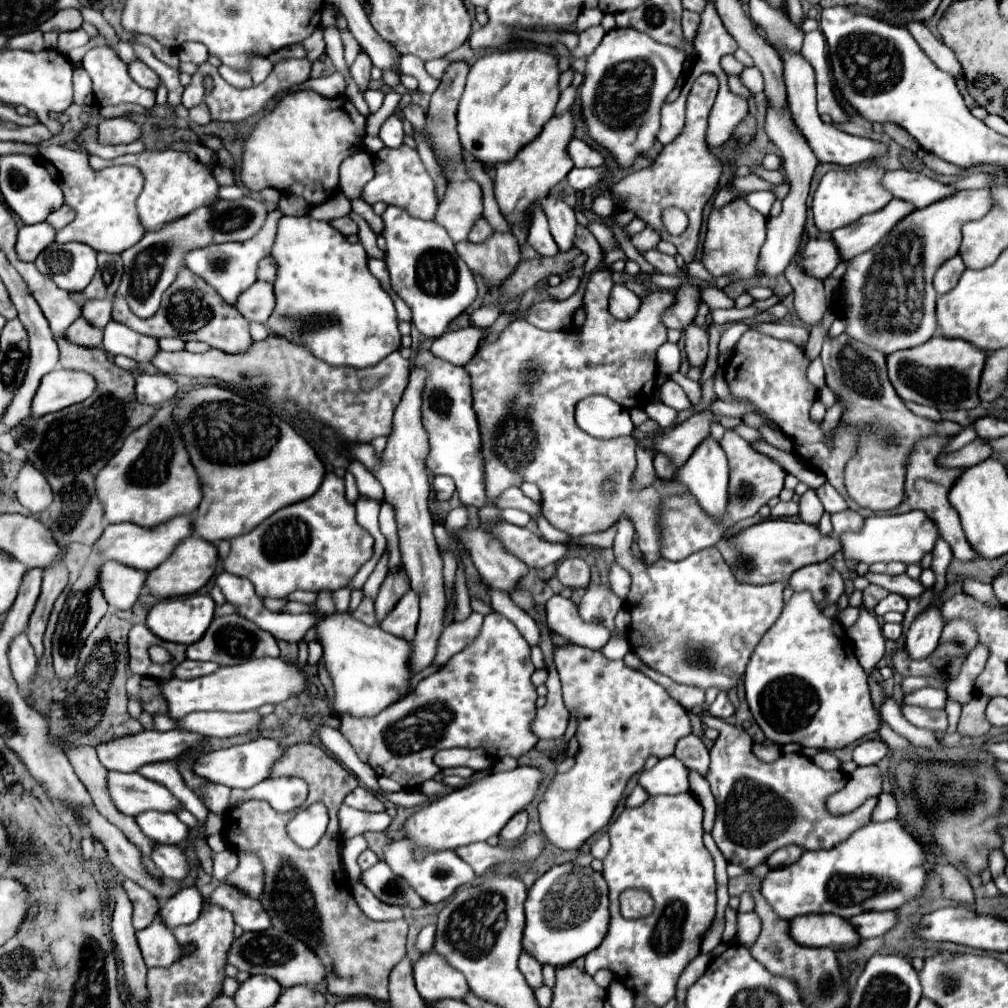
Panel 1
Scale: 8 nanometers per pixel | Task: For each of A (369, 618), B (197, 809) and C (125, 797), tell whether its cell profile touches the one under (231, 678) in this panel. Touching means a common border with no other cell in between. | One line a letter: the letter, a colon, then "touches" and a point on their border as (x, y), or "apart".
A: apart
B: apart
C: apart

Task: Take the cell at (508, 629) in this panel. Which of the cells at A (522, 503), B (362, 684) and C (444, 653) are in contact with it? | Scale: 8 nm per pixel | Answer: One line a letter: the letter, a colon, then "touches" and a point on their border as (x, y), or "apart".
A: apart
B: touches (376, 713)
C: touches (466, 645)

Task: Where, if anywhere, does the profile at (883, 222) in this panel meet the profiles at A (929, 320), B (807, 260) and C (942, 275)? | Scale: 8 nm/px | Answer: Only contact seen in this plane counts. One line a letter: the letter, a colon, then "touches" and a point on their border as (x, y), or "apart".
A: touches (883, 238)
B: touches (837, 249)
C: apart

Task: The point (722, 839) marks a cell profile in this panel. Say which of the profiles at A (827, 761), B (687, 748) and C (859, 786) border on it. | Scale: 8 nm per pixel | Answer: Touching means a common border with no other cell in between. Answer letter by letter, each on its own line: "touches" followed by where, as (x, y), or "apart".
A: touches (823, 769)
B: touches (709, 763)
C: touches (837, 791)

